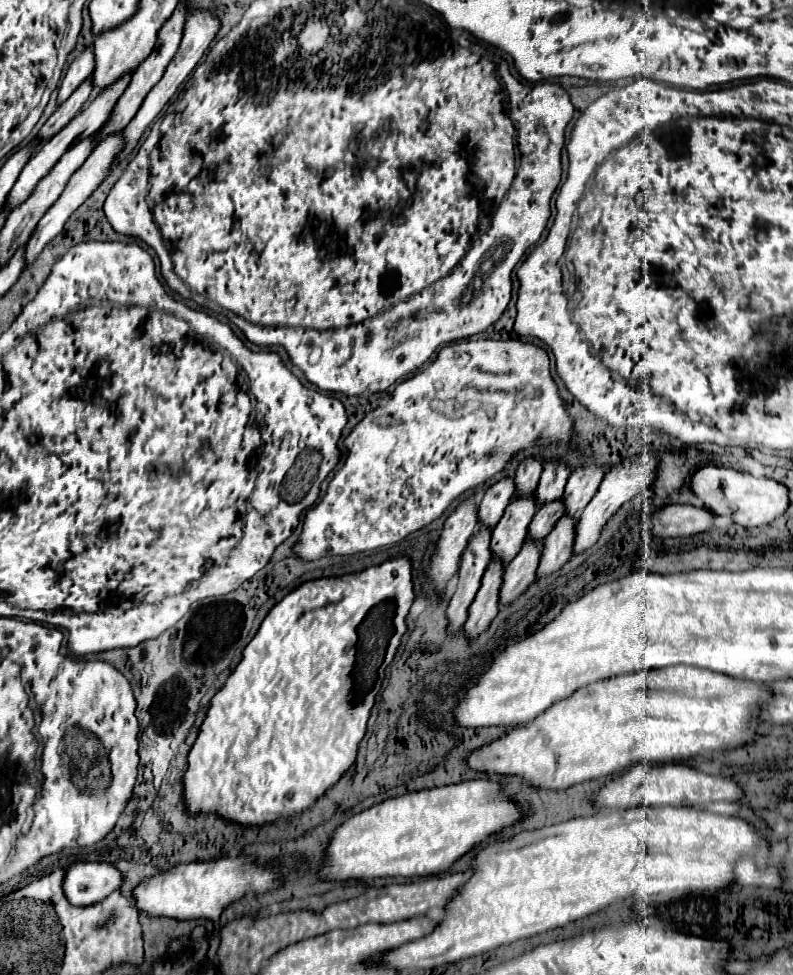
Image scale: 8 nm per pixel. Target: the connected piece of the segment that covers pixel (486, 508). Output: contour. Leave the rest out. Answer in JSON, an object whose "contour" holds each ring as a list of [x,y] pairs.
{"contour":[[[502,479],[500,483],[492,485],[484,499],[480,501],[478,507],[478,523],[480,525],[488,525],[488,529],[494,529],[494,525],[500,521],[500,517],[504,515],[504,509],[508,507],[514,489],[512,489],[512,479]]]}

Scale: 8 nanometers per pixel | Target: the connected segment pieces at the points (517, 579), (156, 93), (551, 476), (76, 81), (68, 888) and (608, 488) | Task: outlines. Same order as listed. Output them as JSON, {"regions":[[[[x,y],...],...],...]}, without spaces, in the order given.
{"regions":[[[[524,541],[522,551],[504,569],[504,585],[500,587],[500,605],[514,603],[536,579],[536,567],[540,561],[540,545],[534,541]]],[[[196,9],[196,11],[192,13],[192,17],[186,21],[184,37],[182,37],[182,43],[180,43],[178,53],[176,53],[174,59],[172,59],[172,65],[168,65],[164,77],[152,87],[152,91],[150,91],[148,97],[144,99],[140,111],[136,113],[136,117],[134,117],[134,119],[126,125],[126,129],[124,129],[124,135],[126,135],[126,147],[124,147],[124,151],[120,153],[120,161],[122,161],[122,159],[124,159],[124,157],[136,147],[136,143],[140,141],[144,129],[156,119],[156,115],[158,115],[158,113],[162,111],[162,107],[170,101],[170,97],[176,93],[176,89],[180,87],[180,83],[182,83],[182,81],[194,71],[194,67],[196,67],[198,61],[202,59],[204,51],[206,51],[206,49],[210,47],[210,43],[216,39],[216,33],[220,31],[220,25],[222,25],[222,19],[218,17],[218,11],[216,11],[216,9]]],[[[546,463],[544,471],[542,471],[542,477],[540,477],[540,483],[534,491],[534,499],[536,499],[536,505],[546,505],[548,501],[558,501],[562,499],[562,491],[564,491],[564,485],[566,485],[566,479],[568,479],[570,471],[566,469],[566,465],[562,463]]],[[[88,45],[68,67],[68,73],[62,81],[60,93],[58,93],[58,103],[64,103],[72,91],[92,73],[92,45]]],[[[76,863],[66,871],[64,893],[72,905],[94,905],[122,883],[124,875],[110,863]]],[[[646,449],[644,453],[640,453],[638,457],[634,459],[626,459],[624,463],[620,463],[618,467],[610,469],[602,483],[600,483],[600,489],[596,491],[596,495],[592,497],[592,501],[584,507],[584,511],[580,513],[578,517],[578,523],[576,523],[576,545],[574,545],[574,555],[580,555],[584,553],[586,549],[594,547],[596,541],[600,539],[600,533],[604,529],[604,525],[608,523],[608,519],[626,503],[630,501],[634,495],[638,495],[642,489],[646,489],[652,481],[654,481],[654,475],[656,475],[656,465],[658,465],[658,459],[656,455]]]]}

